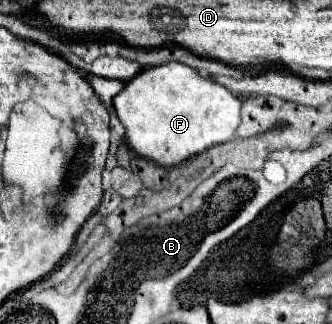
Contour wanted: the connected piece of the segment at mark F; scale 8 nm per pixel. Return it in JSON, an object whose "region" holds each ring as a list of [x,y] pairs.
{"region":[[[175,61],[141,71],[115,95],[113,109],[125,127],[127,145],[161,167],[175,167],[217,143],[231,141],[241,121],[239,97]]]}

